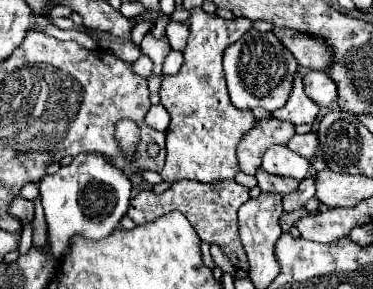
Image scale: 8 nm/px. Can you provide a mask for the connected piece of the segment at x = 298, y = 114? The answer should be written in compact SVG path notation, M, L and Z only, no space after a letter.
M297 71L289 101L281 109L273 111L273 117L283 119L283 121L291 121L293 125L301 125L301 123L313 123L317 113L319 113L319 105L313 105L313 101L309 101L309 97L305 95L303 73Z

